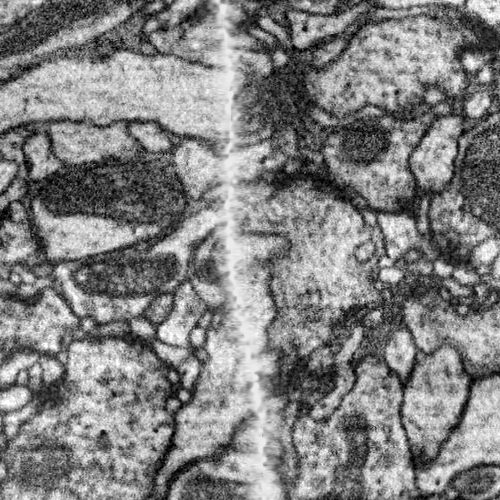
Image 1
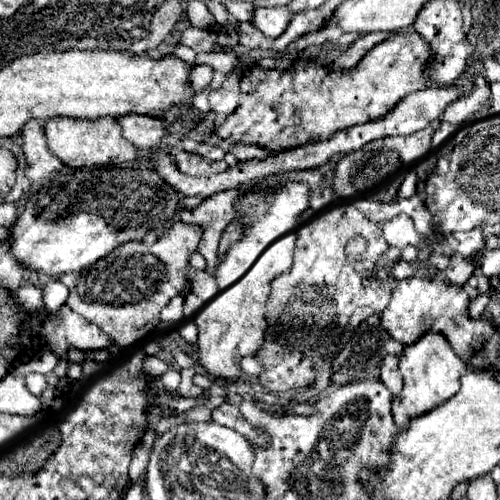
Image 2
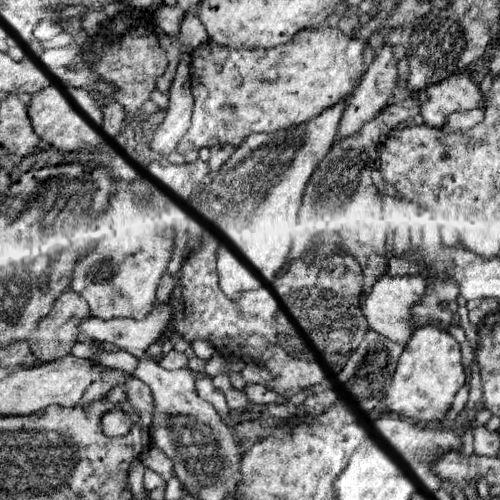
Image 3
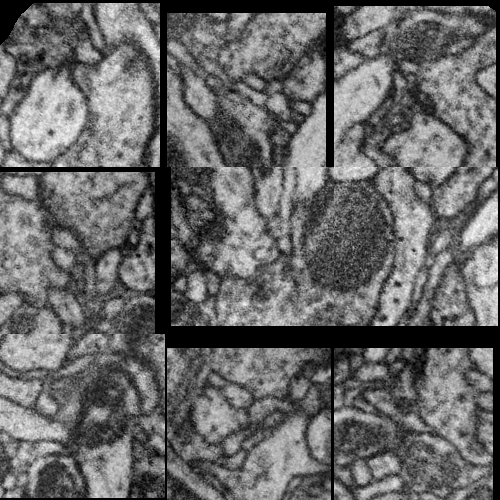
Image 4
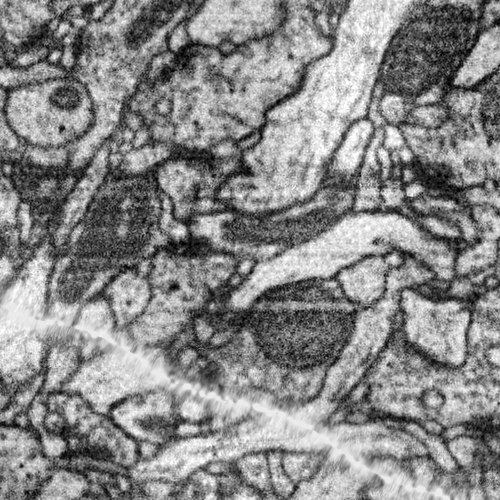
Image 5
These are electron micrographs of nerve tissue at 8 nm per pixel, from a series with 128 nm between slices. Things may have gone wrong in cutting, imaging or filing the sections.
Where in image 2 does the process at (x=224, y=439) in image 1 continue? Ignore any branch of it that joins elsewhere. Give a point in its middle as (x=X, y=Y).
(x=230, y=310)

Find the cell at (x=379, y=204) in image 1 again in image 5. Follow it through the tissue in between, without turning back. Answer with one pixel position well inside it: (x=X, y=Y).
(x=245, y=239)

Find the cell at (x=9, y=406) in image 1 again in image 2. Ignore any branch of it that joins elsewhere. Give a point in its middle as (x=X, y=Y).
(x=12, y=396)

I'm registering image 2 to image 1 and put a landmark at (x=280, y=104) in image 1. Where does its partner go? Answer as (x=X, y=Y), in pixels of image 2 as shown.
(x=291, y=128)

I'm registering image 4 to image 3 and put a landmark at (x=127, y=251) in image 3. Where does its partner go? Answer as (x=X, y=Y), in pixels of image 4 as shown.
(x=182, y=388)

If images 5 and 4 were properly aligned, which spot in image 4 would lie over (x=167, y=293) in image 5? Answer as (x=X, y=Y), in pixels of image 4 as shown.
(x=243, y=354)

